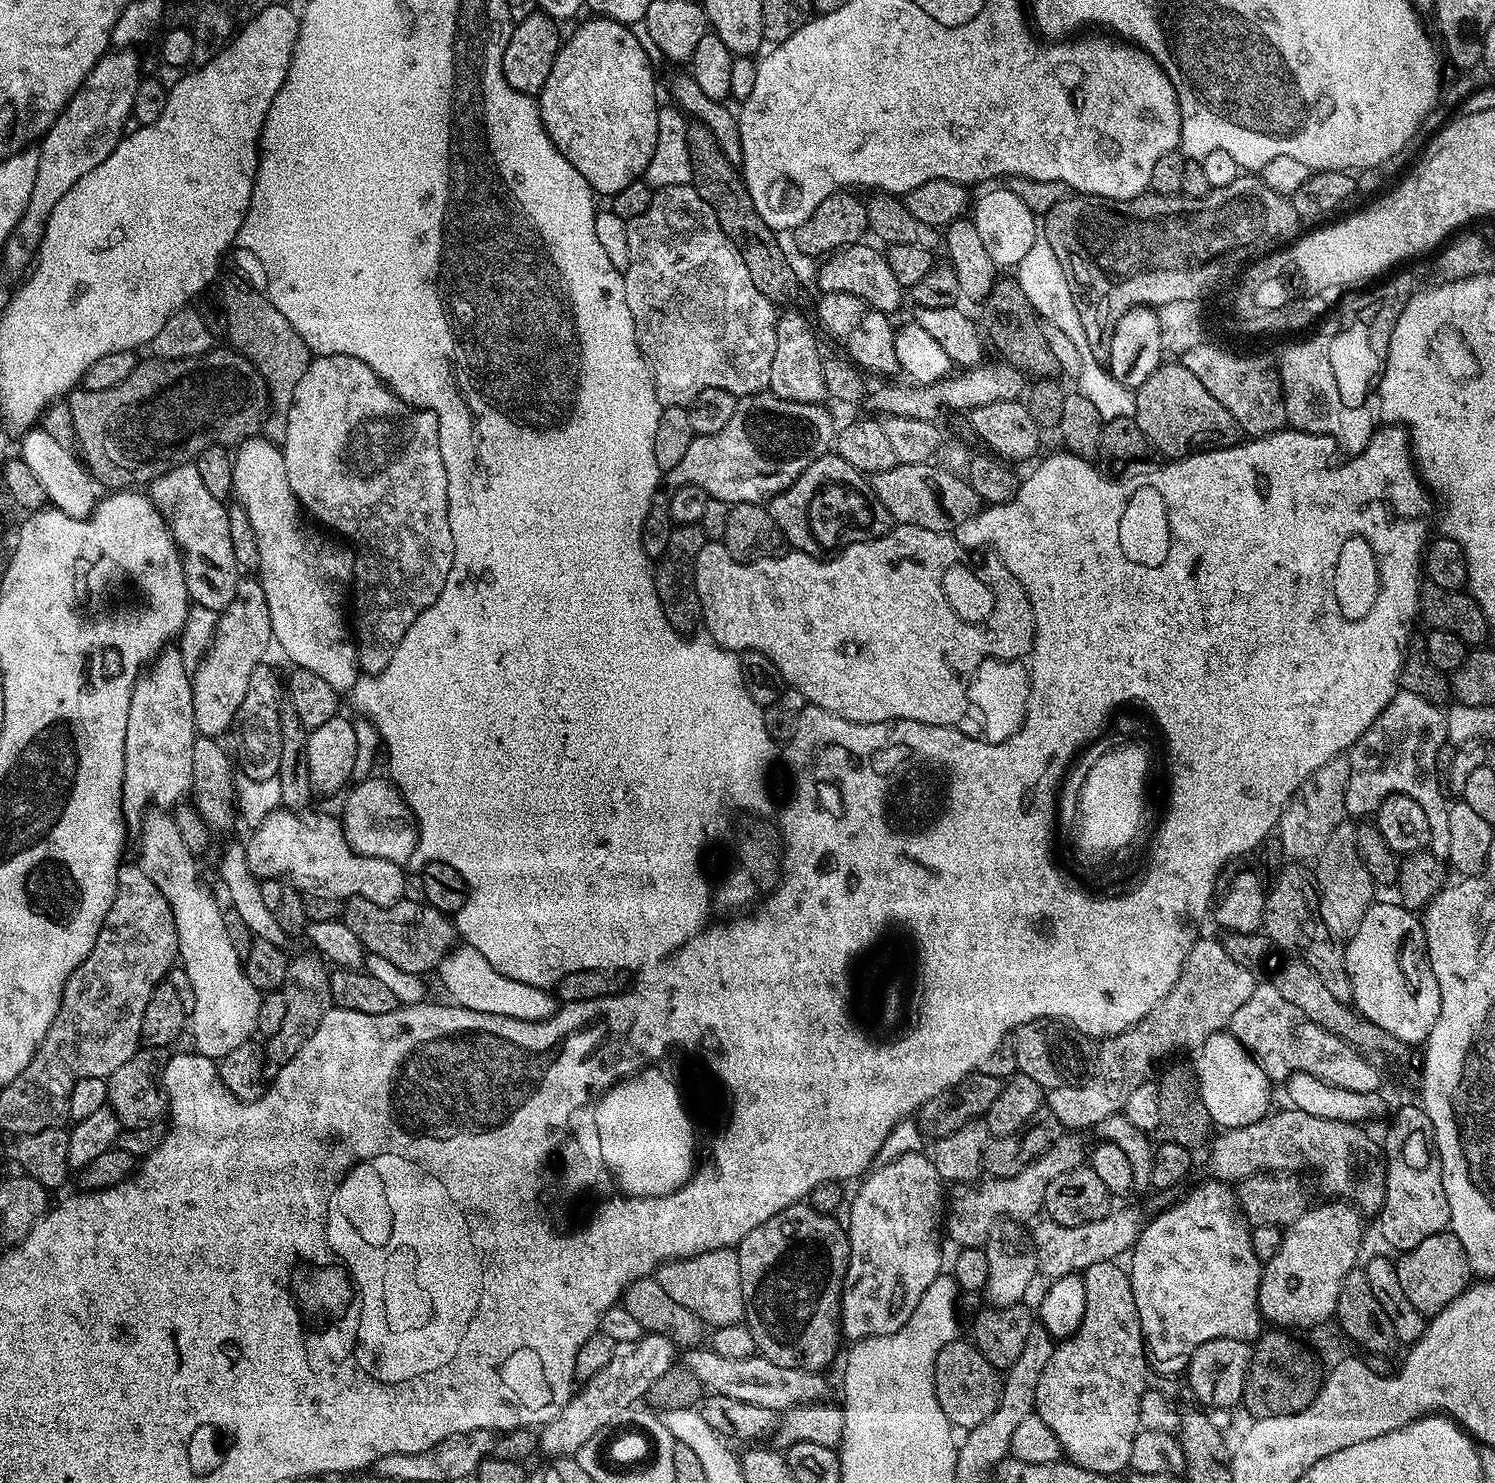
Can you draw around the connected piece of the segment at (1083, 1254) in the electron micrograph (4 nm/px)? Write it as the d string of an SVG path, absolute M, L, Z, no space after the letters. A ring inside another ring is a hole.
M1120 1208L1108 1213L1101 1220L1095 1220L1082 1226L1062 1226L1047 1218L1033 1232L1030 1232L1030 1244L1034 1249L1036 1266L1048 1278L1083 1273L1084 1269L1094 1266L1094 1262L1116 1260L1120 1255L1127 1253L1140 1237L1142 1219L1132 1208Z

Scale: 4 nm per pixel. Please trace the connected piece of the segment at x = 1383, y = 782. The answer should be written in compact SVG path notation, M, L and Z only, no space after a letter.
M1397 691L1391 702L1387 704L1386 710L1363 732L1358 742L1349 749L1350 779L1346 788L1345 813L1349 817L1360 816L1352 818L1368 818L1375 815L1387 797L1396 792L1406 793L1408 797L1414 798L1414 802L1418 802L1426 813L1427 822L1431 828L1431 842L1428 850L1435 857L1445 861L1450 852L1450 804L1449 801L1444 800L1443 787L1437 780L1436 760L1438 750L1445 747L1447 740L1447 713L1439 705L1419 698L1416 694L1410 694L1409 691Z

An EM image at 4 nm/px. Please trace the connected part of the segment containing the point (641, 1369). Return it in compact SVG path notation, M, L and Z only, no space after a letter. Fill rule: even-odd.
M645 1334L640 1336L634 1342L622 1342L617 1344L610 1363L602 1370L598 1370L598 1374L594 1374L594 1378L590 1378L583 1385L584 1388L577 1391L570 1398L568 1405L564 1407L564 1415L559 1416L556 1420L551 1420L543 1425L538 1432L538 1448L541 1453L545 1452L548 1458L572 1458L575 1457L578 1450L582 1450L582 1446L586 1446L586 1442L590 1442L590 1438L594 1438L594 1434L598 1434L598 1430L603 1428L611 1429L614 1418L618 1418L618 1414L629 1411L633 1407L635 1400L643 1401L647 1397L650 1386L654 1386L654 1381L662 1378L662 1374L666 1374L666 1370L670 1370L677 1363L678 1349L676 1345L671 1344L666 1338Z

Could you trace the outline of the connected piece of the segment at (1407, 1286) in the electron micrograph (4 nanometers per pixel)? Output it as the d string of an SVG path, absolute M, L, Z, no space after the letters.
M1445 1230L1426 1238L1426 1242L1421 1242L1419 1246L1414 1246L1414 1250L1403 1253L1396 1260L1396 1269L1398 1270L1398 1282L1402 1282L1402 1291L1406 1298L1410 1298L1410 1306L1418 1310L1424 1317L1431 1318L1437 1316L1443 1308L1450 1306L1454 1298L1463 1294L1464 1289L1469 1287L1470 1279L1473 1275L1472 1267L1468 1264L1466 1250L1462 1250L1462 1242L1450 1230Z

